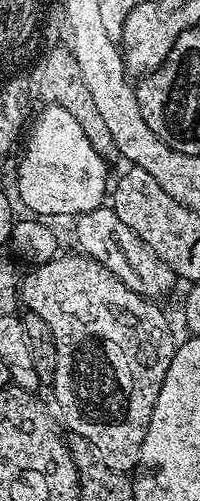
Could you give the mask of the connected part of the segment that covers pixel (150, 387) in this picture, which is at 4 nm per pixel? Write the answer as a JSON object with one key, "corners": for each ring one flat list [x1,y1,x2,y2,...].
{"corners":[[80,252,75,253,61,253,48,262,39,263,35,268,32,268,34,270,30,271,28,275,25,273,20,283,18,298,23,305,24,302,28,305,27,309,31,313,40,317,52,334,52,343,56,349,56,368,50,375,50,381,52,381,53,388,56,389,56,402,60,405,61,415,59,414,59,417,62,419,63,425,67,429,69,426,76,438,86,440,90,444,90,448,94,448,94,452,98,452,98,460,102,460,102,464,106,464,114,472,127,475,129,472,135,471,140,465,142,444,146,440,146,432,150,428,150,416,154,416,154,404,158,404,158,392,162,392,162,380,166,380,166,372,176,355,178,338,172,335,172,326,168,323,167,316,156,307,159,305,155,301,143,298,140,294,135,294,130,288,126,288,126,284,122,284,122,280,118,280,118,276,114,276,114,272,110,272,102,264,95,262,94,259]]}

